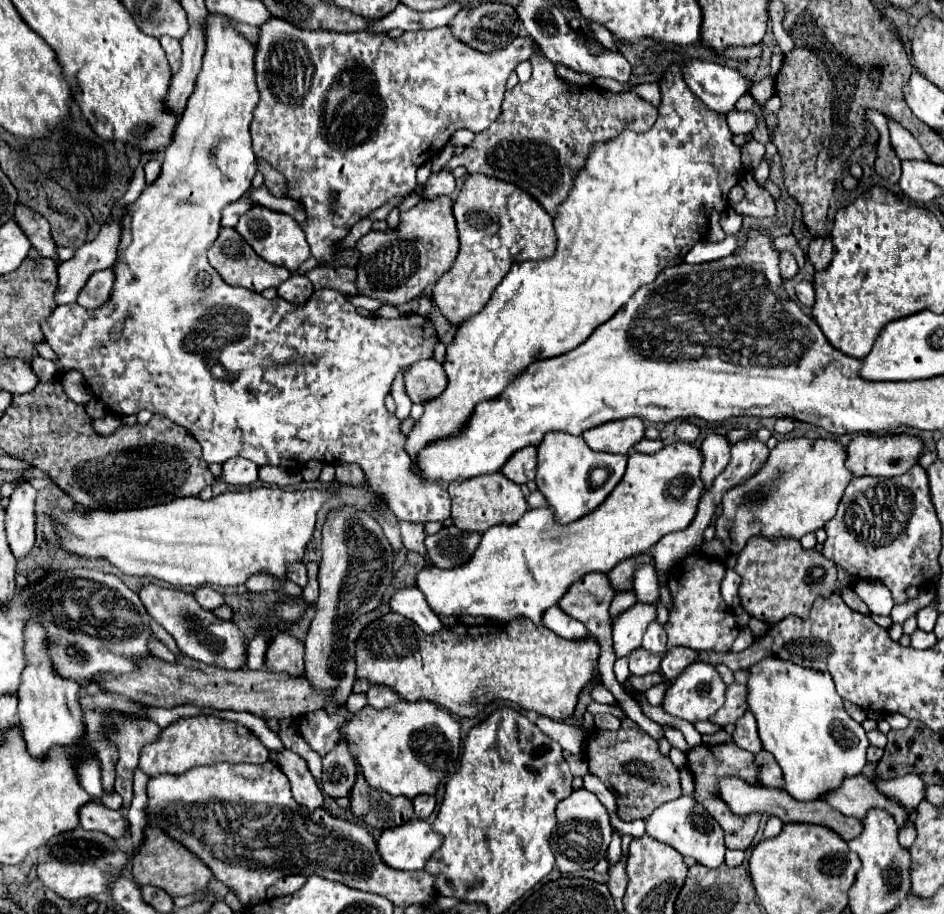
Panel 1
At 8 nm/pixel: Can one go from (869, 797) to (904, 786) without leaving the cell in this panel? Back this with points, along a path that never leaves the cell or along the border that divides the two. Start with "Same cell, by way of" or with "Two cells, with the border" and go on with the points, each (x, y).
Two cells, with the border (873, 781), (881, 793), (903, 804), (909, 811), (914, 812)

